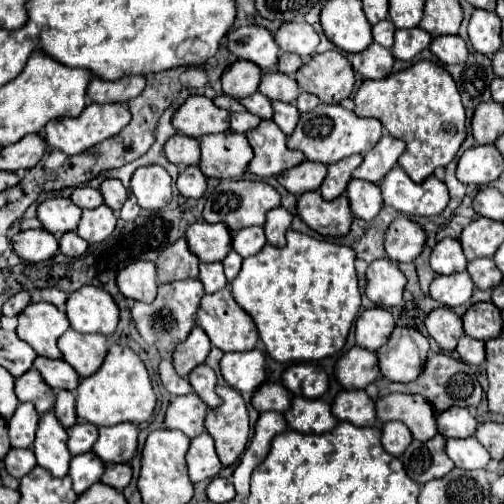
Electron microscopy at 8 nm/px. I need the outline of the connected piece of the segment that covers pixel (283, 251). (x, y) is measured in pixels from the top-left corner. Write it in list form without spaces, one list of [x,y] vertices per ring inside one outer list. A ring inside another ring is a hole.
[[[295,230],[287,232],[287,244],[283,248],[267,244],[261,252],[243,260],[241,272],[231,282],[231,292],[235,302],[253,318],[259,338],[263,340],[265,350],[273,360],[317,362],[337,354],[345,346],[345,340],[361,306],[361,292],[353,262],[353,248],[317,240]]]

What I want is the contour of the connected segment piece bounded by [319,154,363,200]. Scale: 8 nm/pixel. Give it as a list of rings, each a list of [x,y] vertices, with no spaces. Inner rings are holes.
[[[351,156],[351,158],[345,158],[337,164],[331,164],[329,166],[329,172],[327,172],[327,178],[323,180],[321,184],[321,196],[325,196],[325,200],[335,200],[337,196],[341,196],[351,180],[351,172],[363,162],[363,156]]]

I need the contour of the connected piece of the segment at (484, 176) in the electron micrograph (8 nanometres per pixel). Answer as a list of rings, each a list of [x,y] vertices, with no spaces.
[[[493,144],[469,148],[467,152],[463,152],[457,164],[457,178],[463,184],[487,186],[489,182],[497,180],[501,172],[503,172],[503,156]]]

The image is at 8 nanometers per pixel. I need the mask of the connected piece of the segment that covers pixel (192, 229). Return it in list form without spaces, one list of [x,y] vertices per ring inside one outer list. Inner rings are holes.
[[[199,220],[187,228],[187,244],[201,262],[223,260],[231,250],[231,232],[225,224],[209,224]]]

